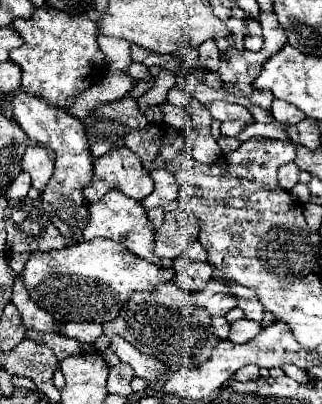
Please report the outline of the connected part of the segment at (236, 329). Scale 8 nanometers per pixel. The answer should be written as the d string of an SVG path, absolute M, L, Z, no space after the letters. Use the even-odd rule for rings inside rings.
M238 319L230 326L228 339L236 344L244 344L254 339L262 331L262 325L250 319Z

